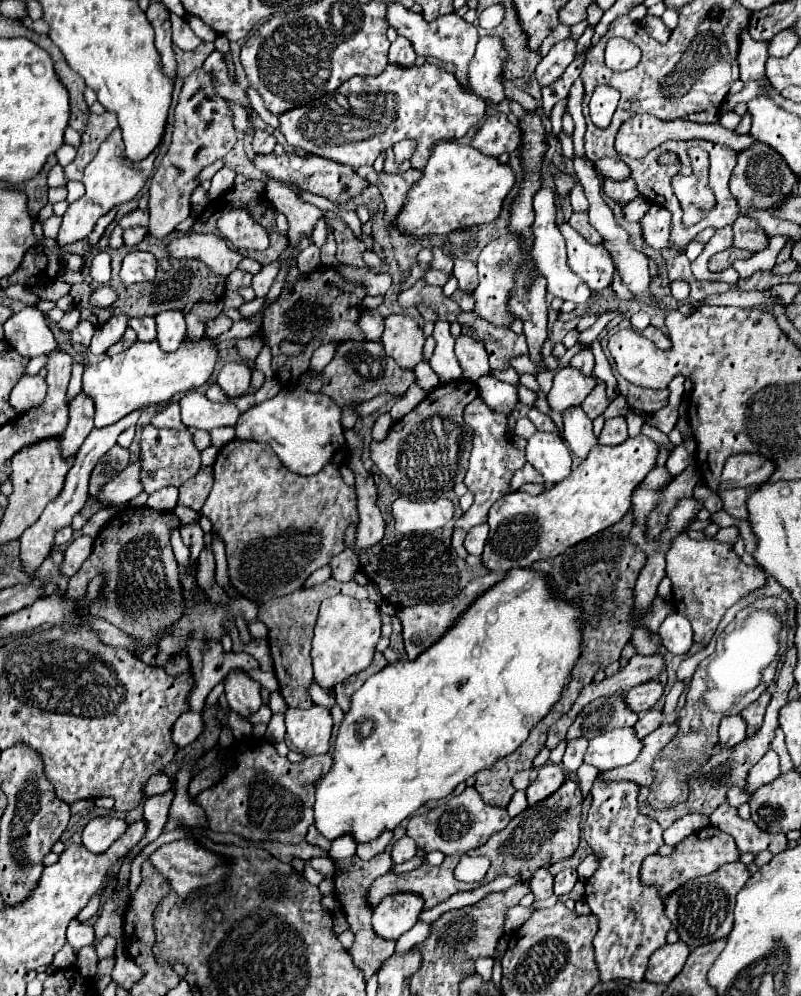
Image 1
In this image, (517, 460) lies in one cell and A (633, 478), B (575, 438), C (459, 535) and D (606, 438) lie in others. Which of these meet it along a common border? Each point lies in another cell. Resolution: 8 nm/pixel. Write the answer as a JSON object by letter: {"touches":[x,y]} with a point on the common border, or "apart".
{"A":{"touches":[493,503]},"B":"apart","C":{"touches":[462,529]},"D":"apart"}

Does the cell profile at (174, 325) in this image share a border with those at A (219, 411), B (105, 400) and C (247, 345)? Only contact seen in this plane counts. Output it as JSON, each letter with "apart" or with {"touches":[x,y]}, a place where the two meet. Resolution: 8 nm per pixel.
{"A":"apart","B":{"touches":[165,349]},"C":"apart"}

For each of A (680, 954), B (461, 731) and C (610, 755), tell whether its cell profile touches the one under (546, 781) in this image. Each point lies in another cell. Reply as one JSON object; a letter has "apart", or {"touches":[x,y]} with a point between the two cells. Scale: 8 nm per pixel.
{"A":"apart","B":"apart","C":"apart"}

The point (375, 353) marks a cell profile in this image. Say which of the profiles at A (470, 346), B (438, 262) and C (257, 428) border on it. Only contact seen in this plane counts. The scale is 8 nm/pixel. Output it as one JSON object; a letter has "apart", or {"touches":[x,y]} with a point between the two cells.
{"A":"apart","B":"apart","C":{"touches":[331,399]}}

